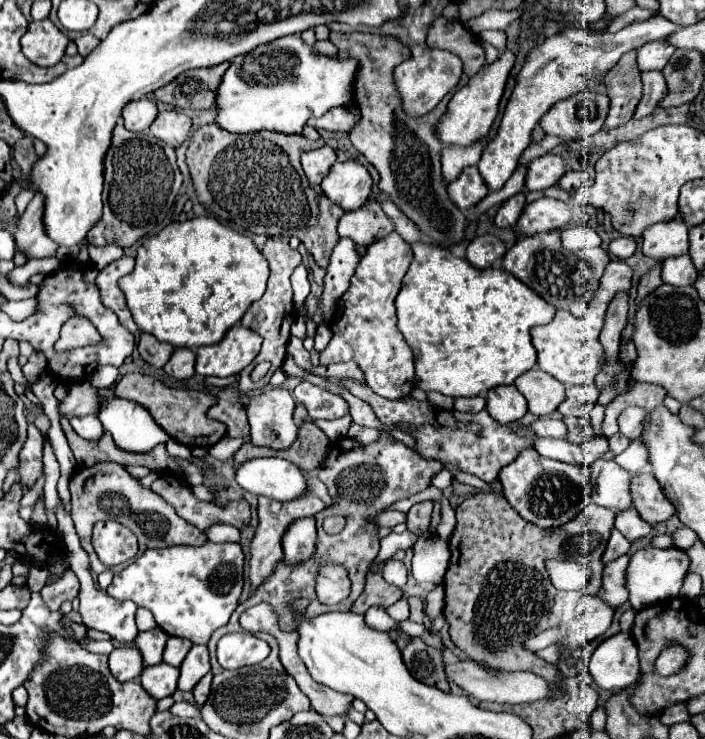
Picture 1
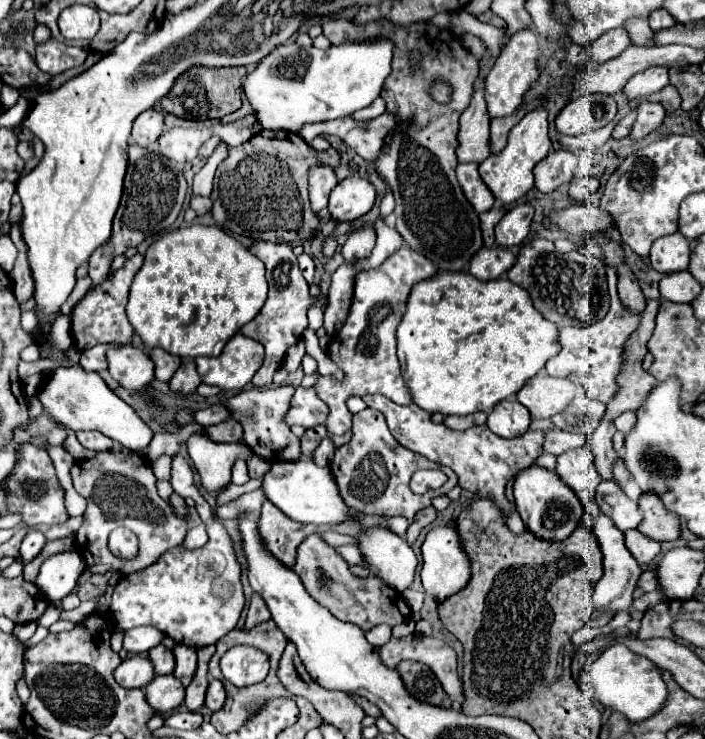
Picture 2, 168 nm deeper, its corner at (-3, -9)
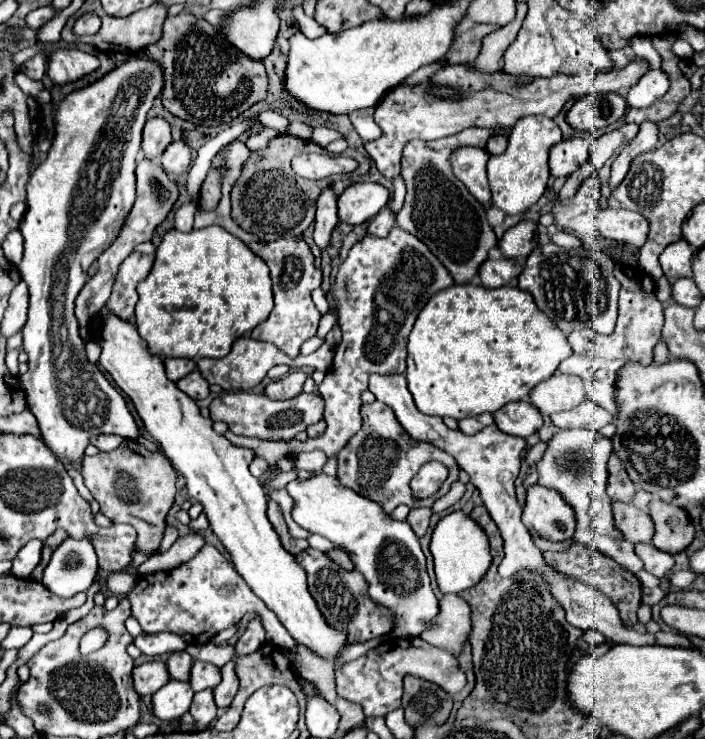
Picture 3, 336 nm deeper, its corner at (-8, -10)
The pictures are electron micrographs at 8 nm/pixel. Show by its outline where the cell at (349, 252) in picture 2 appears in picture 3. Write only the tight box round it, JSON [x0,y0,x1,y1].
[366,208,396,238]

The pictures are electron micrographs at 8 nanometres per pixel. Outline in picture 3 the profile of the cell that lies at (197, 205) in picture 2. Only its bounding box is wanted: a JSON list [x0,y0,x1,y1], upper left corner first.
[194,140,322,358]

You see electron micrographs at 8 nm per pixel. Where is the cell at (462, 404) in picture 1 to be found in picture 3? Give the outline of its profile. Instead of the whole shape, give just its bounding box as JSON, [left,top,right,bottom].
[458,418,484,434]

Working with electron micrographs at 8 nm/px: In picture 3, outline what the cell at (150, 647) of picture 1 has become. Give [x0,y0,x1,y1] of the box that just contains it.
[166,652,192,680]

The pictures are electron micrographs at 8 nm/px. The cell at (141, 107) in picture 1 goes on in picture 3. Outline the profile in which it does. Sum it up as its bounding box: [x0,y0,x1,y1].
[142,118,172,158]

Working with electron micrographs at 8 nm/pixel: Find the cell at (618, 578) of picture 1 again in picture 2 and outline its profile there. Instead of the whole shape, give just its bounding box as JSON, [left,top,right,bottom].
[637,569,659,593]

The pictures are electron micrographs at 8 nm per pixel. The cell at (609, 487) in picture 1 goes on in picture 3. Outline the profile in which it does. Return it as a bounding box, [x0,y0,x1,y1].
[612,502,654,544]

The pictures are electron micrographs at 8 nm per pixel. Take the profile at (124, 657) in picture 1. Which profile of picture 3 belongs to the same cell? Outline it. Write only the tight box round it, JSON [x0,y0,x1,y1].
[132,660,170,696]

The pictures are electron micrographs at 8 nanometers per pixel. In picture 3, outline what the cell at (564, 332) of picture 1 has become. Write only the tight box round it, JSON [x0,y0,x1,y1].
[552,264,664,418]

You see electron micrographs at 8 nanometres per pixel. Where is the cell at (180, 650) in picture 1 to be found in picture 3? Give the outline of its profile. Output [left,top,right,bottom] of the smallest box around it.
[190,660,220,692]

